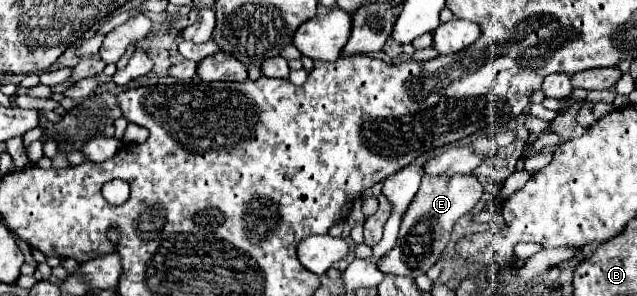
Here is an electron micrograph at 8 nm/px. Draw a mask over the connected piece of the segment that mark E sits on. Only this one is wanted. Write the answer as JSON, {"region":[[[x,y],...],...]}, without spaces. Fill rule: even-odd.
{"region":[[[425,175],[419,187],[419,193],[415,195],[407,213],[403,215],[397,245],[379,259],[379,265],[377,265],[379,271],[397,273],[413,279],[419,275],[425,275],[435,265],[443,249],[447,247],[455,221],[461,215],[469,213],[475,207],[475,203],[481,199],[481,195],[483,195],[483,185],[475,175],[455,175],[449,179]],[[423,223],[427,225],[425,231],[419,227]]]}

